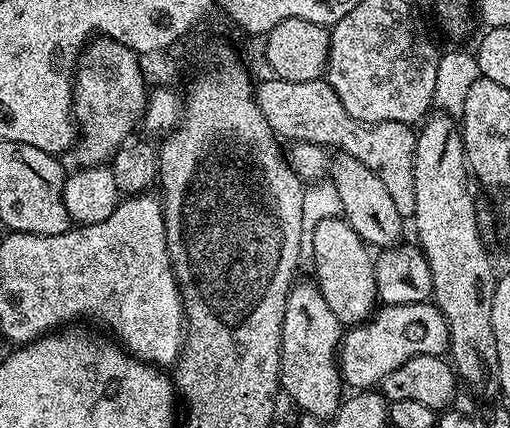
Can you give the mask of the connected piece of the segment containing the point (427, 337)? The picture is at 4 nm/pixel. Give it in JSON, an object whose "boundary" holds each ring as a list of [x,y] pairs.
{"boundary":[[[432,302],[382,306],[363,323],[354,324],[342,336],[338,367],[344,384],[354,390],[368,390],[384,382],[386,376],[415,356],[446,354],[449,326]]]}

